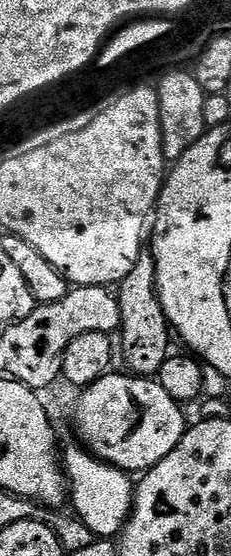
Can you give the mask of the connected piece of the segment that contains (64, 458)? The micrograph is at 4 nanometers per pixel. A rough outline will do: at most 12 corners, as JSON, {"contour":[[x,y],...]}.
{"contour":[[82,445],[61,454],[69,502],[96,539],[131,515],[133,482]]}

